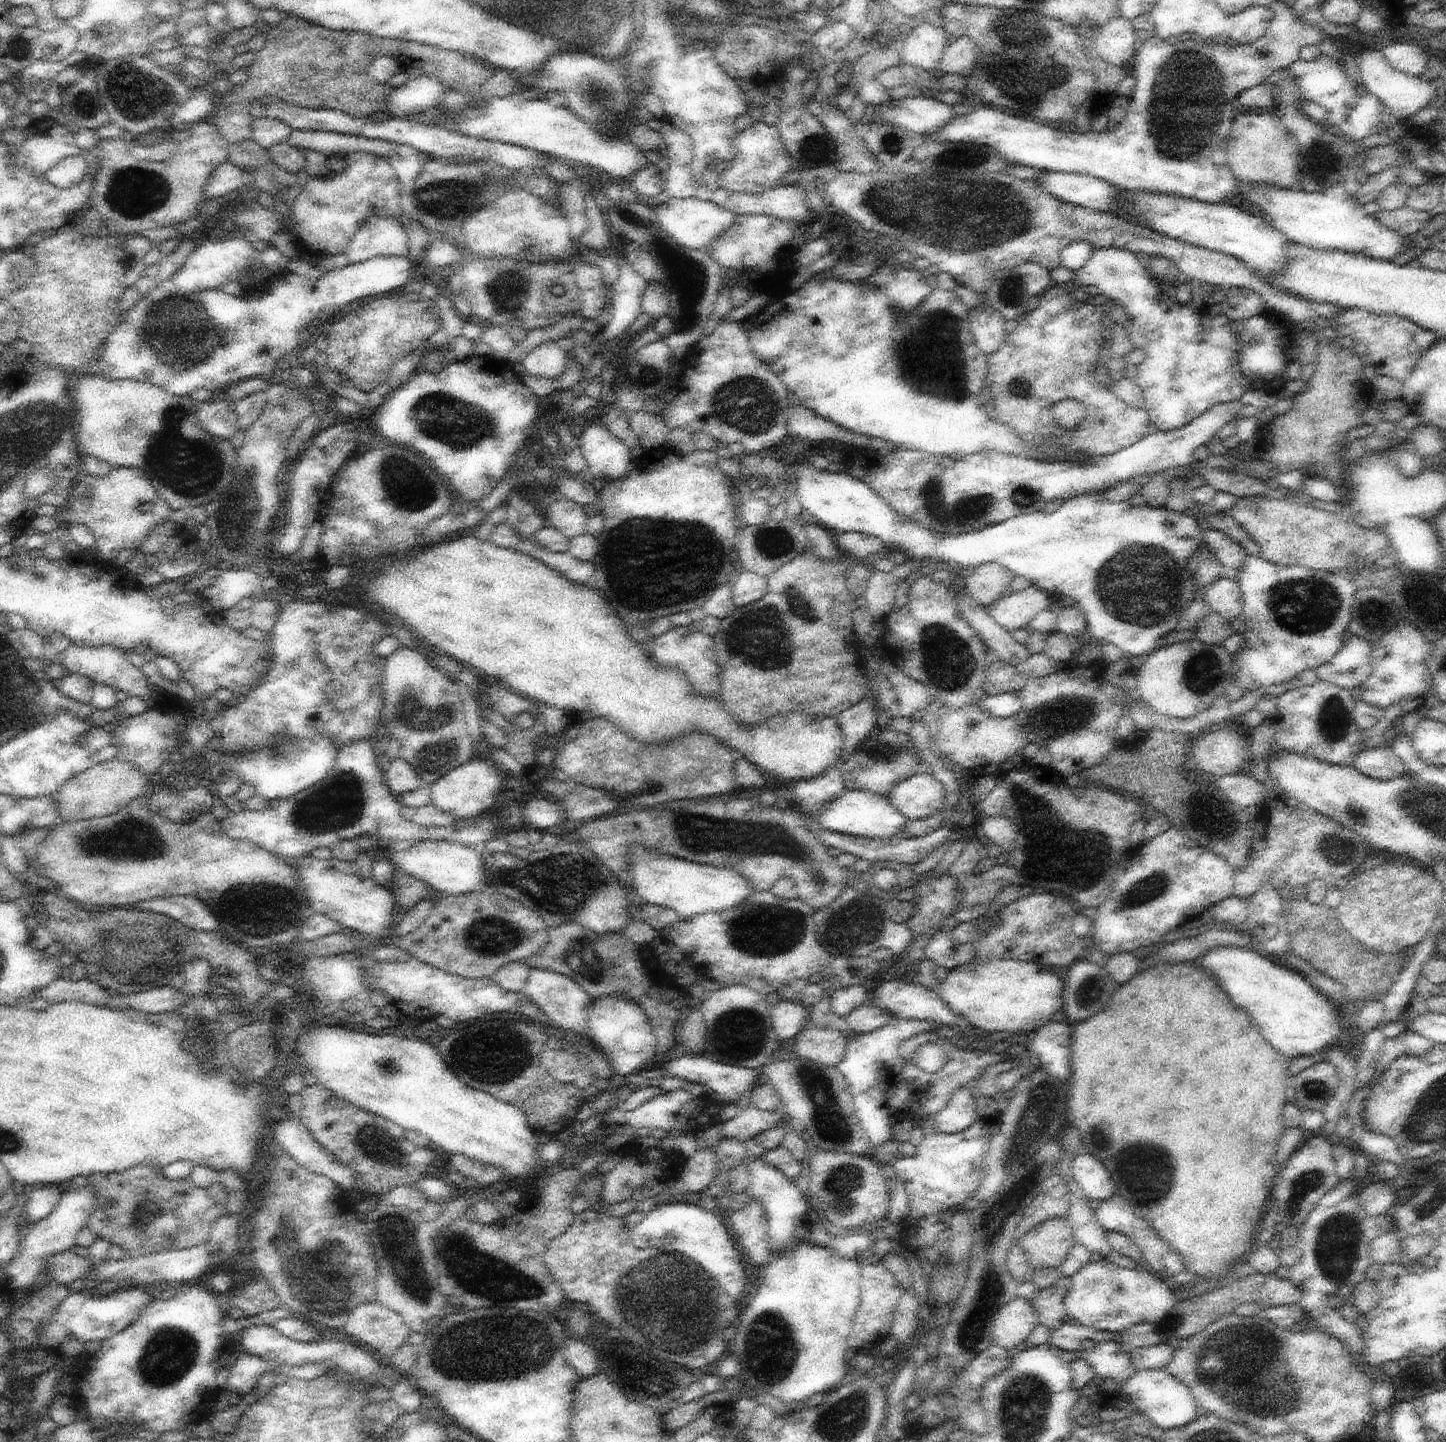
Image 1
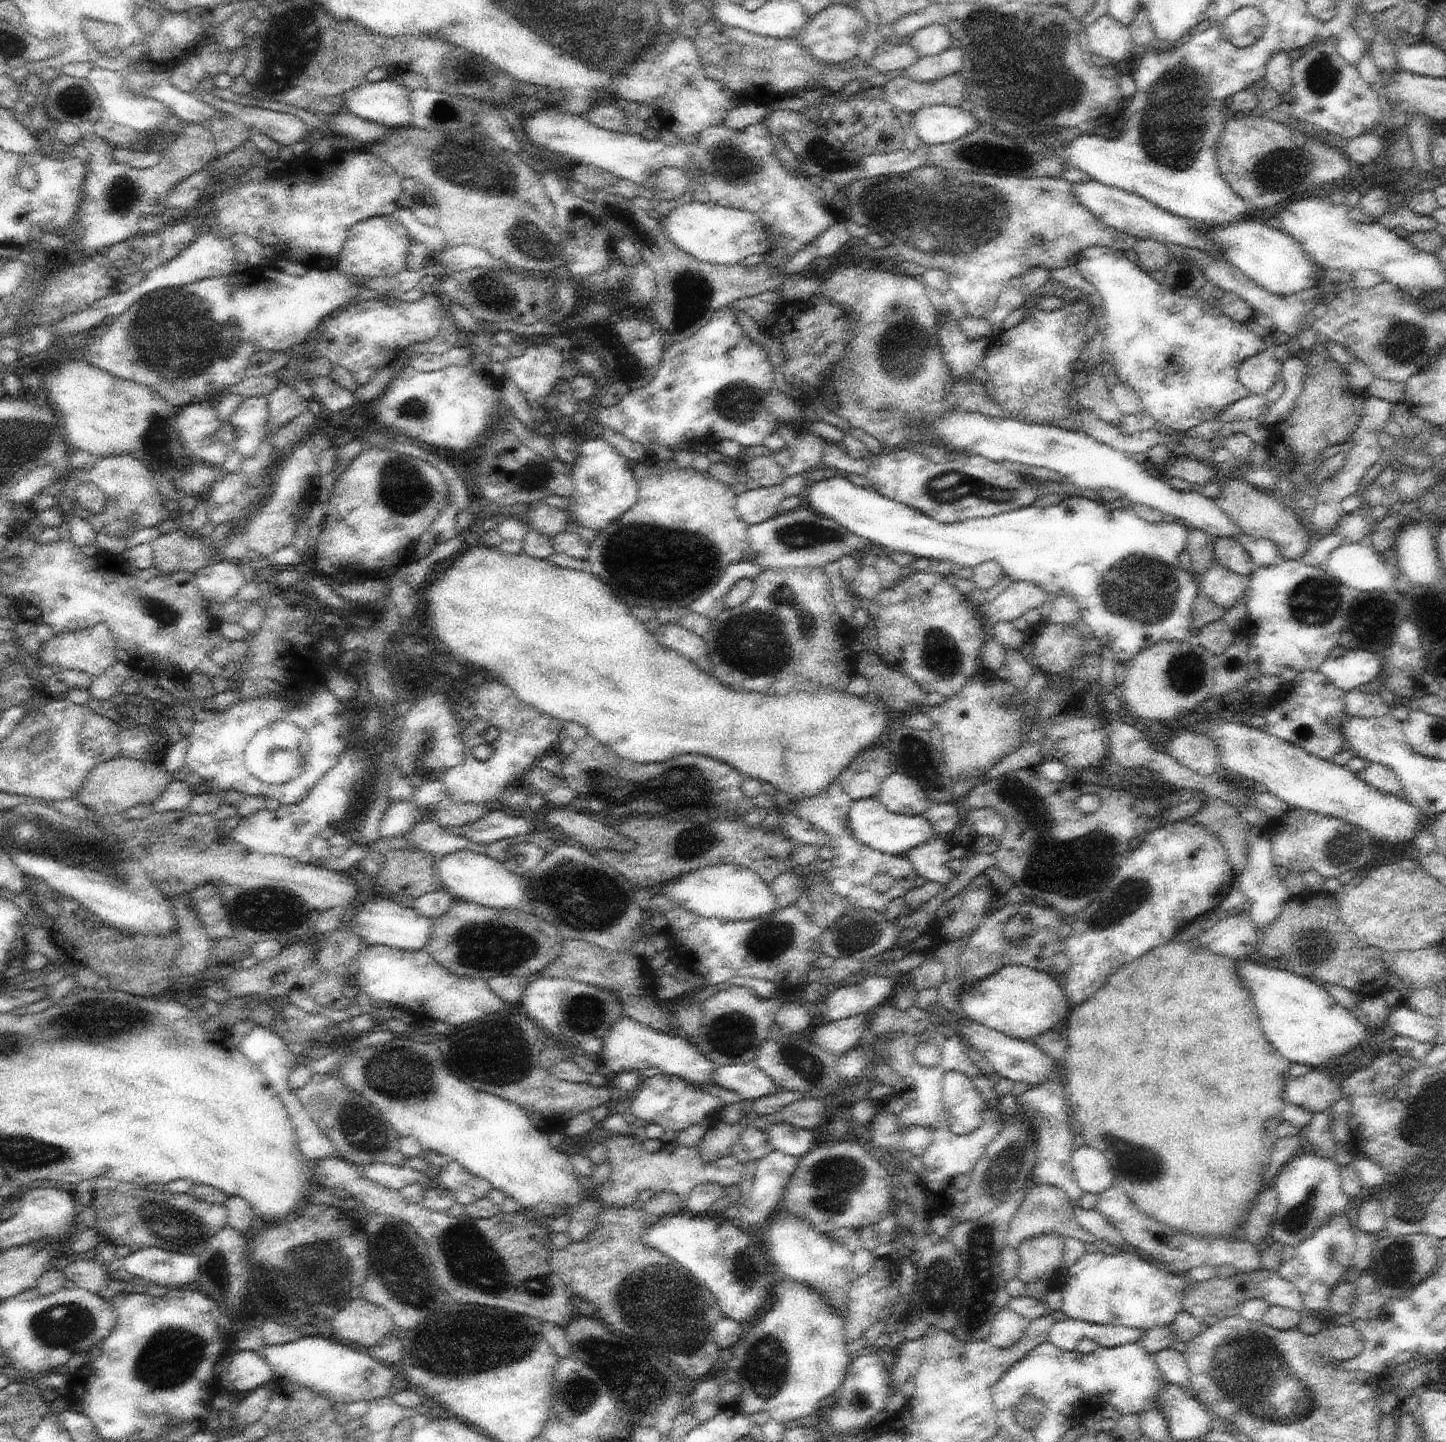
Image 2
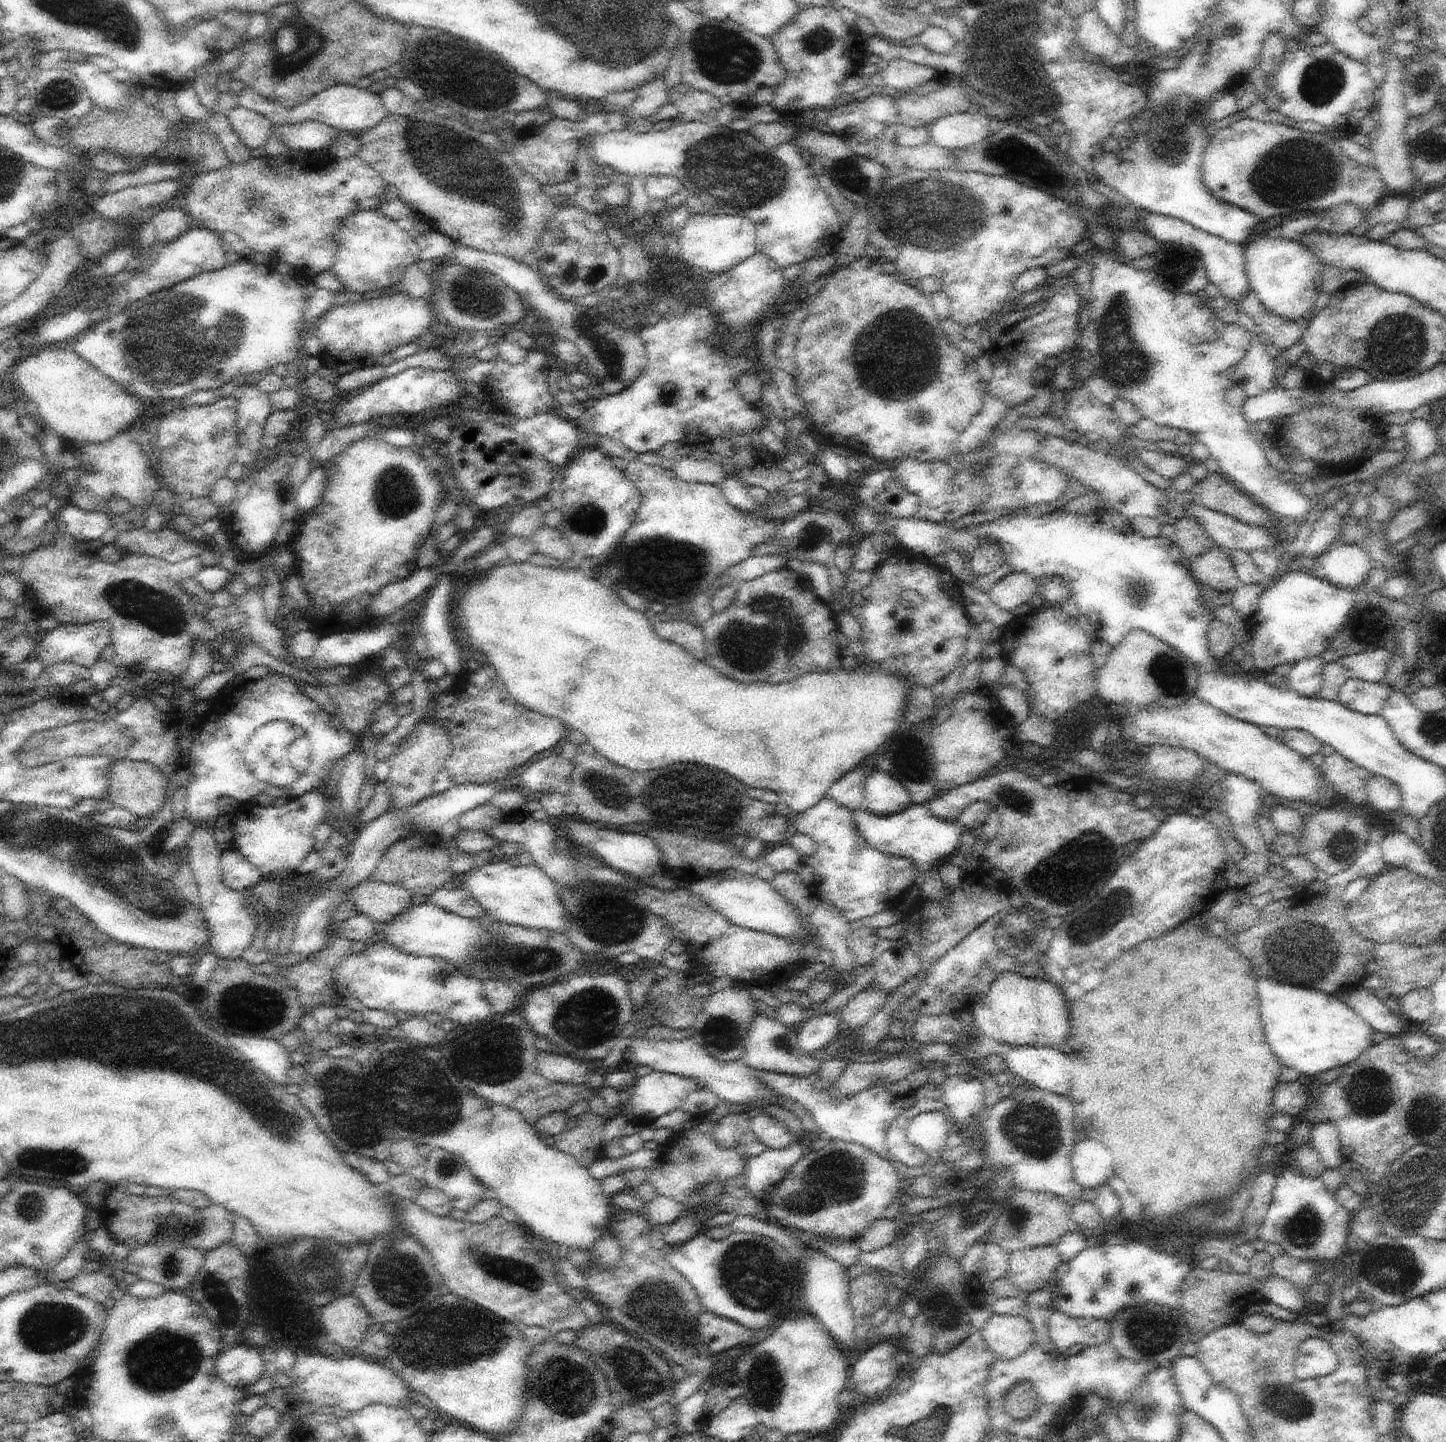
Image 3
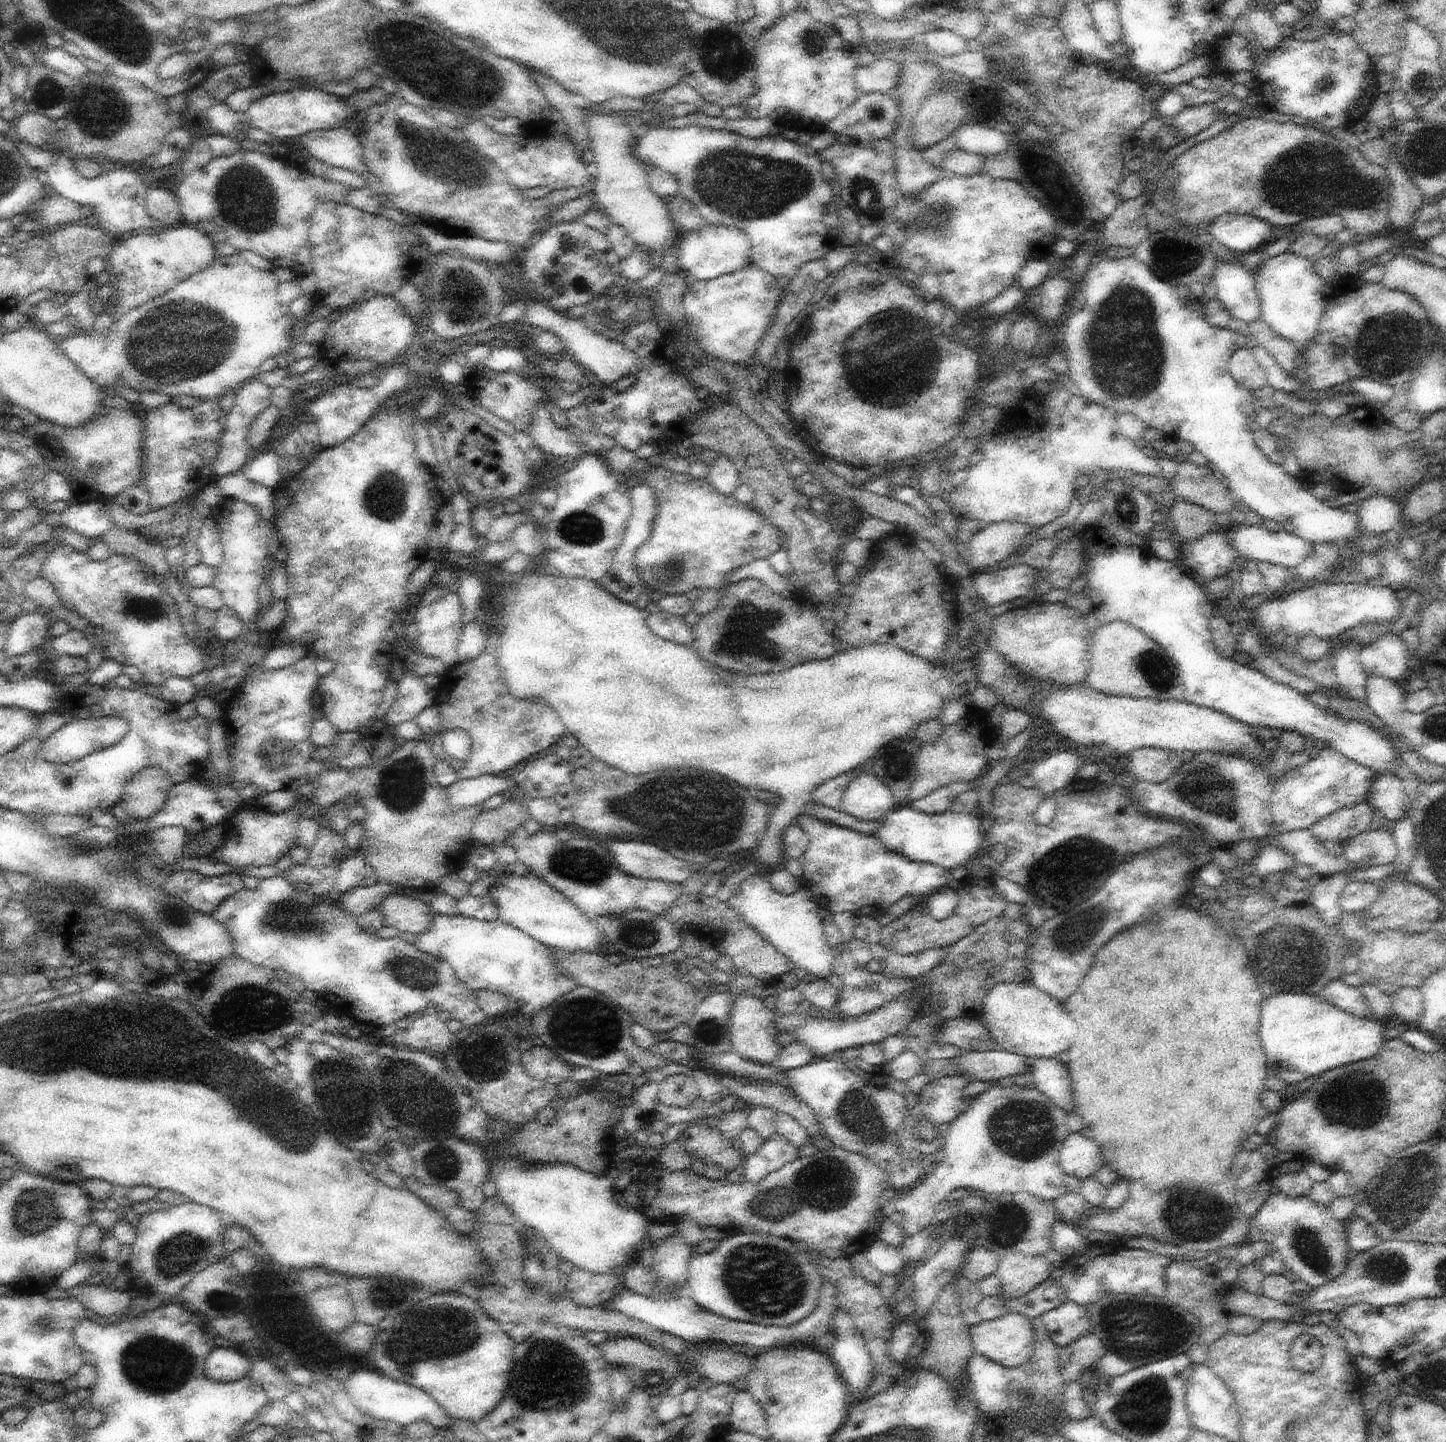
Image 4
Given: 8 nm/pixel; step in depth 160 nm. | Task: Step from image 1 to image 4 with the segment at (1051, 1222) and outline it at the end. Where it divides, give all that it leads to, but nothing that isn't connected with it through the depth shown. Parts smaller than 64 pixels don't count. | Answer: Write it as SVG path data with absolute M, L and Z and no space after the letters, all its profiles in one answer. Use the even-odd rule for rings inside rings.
M1012 1252L1000 1260L995 1276L1000 1280L1004 1300L1021 1297L1042 1284L1054 1270L1046 1255L1024 1256Z

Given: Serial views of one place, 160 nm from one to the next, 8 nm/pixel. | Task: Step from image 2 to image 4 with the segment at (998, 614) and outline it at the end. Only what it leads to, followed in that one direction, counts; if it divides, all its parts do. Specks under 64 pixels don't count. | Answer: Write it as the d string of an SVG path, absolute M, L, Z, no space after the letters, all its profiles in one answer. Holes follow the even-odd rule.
M1016 562L1004 570L974 573L974 585L978 595L988 604L996 607L1002 602L1030 596L1037 581L1037 570L1028 564Z

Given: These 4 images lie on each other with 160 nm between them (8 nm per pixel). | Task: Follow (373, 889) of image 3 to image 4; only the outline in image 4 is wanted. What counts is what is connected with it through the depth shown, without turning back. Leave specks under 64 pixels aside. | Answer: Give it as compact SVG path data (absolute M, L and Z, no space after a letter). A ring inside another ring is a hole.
M401 890L398 894L388 894L386 900L382 900L384 904L380 904L379 910L384 914L384 924L386 927L393 927L398 929L400 933L410 933L415 937L424 934L426 930L430 930L432 926L432 910L428 904L416 900L416 898L409 898L405 896Z

